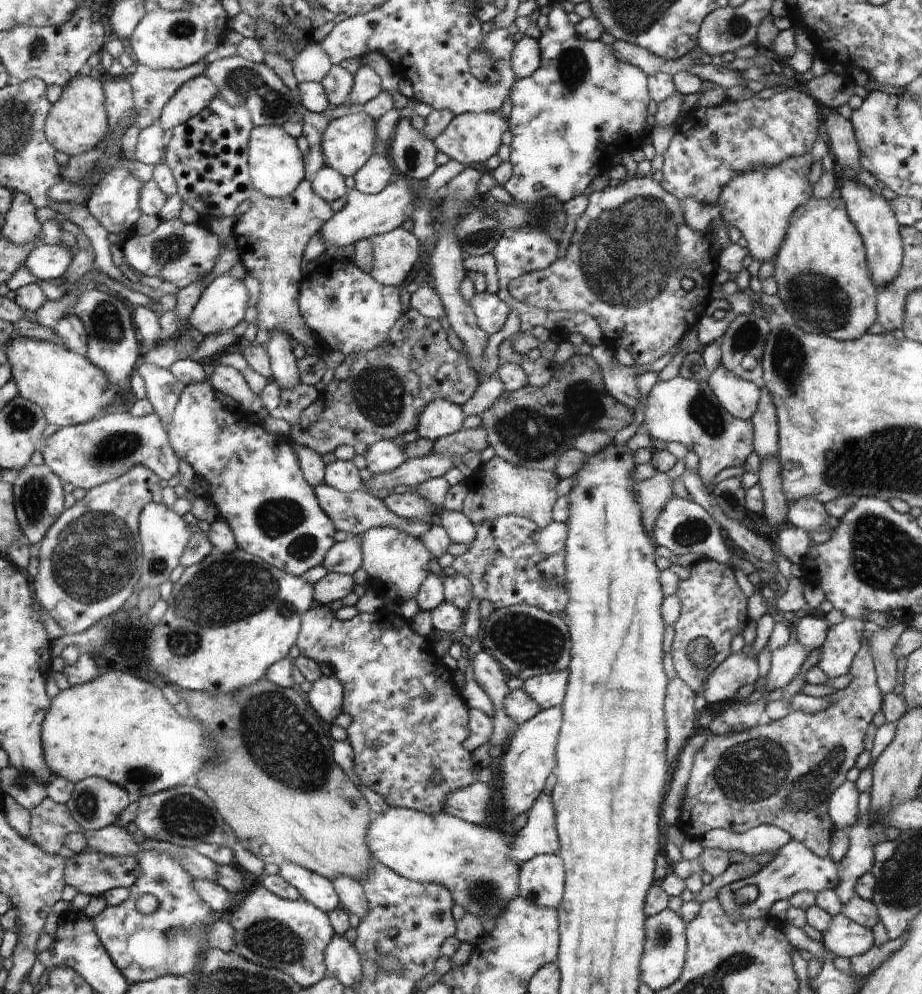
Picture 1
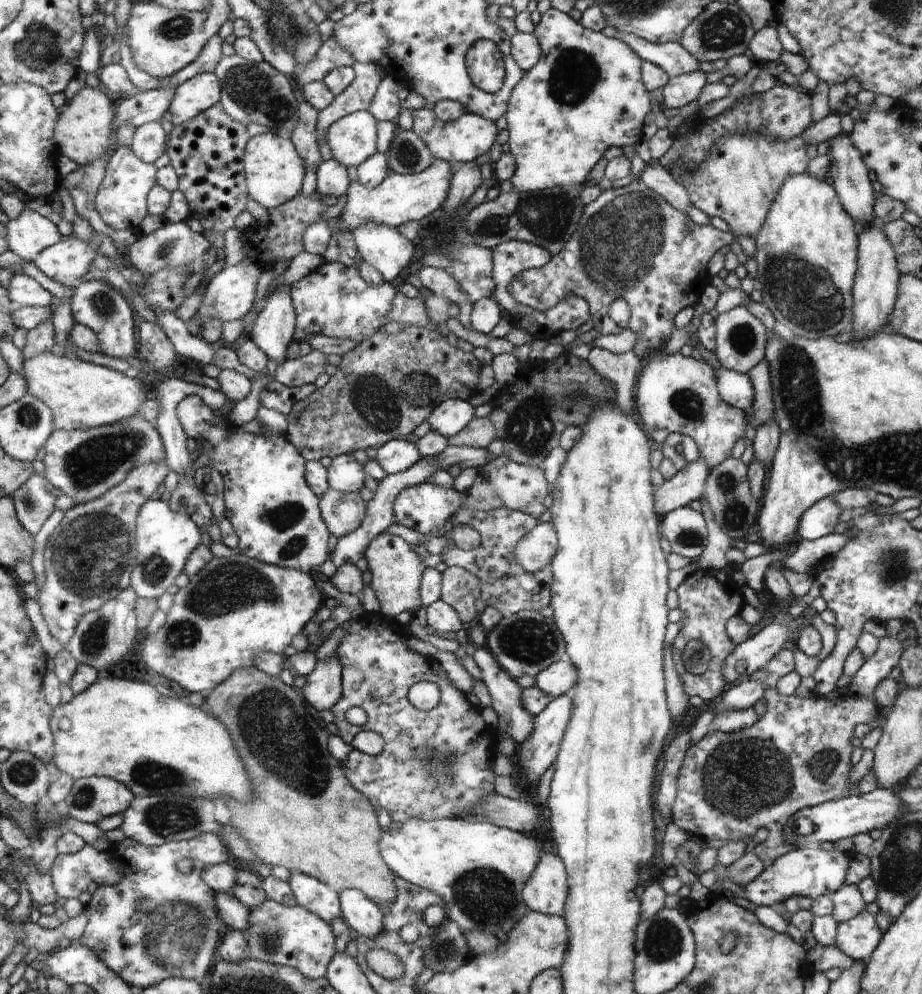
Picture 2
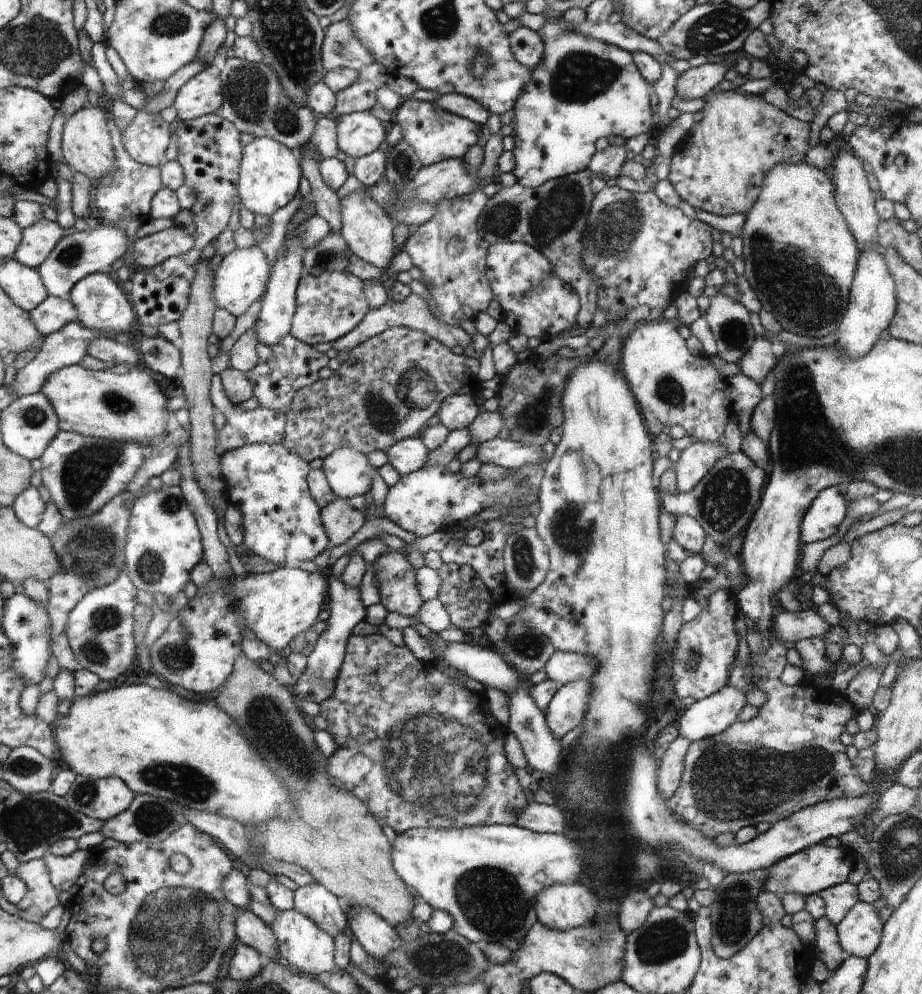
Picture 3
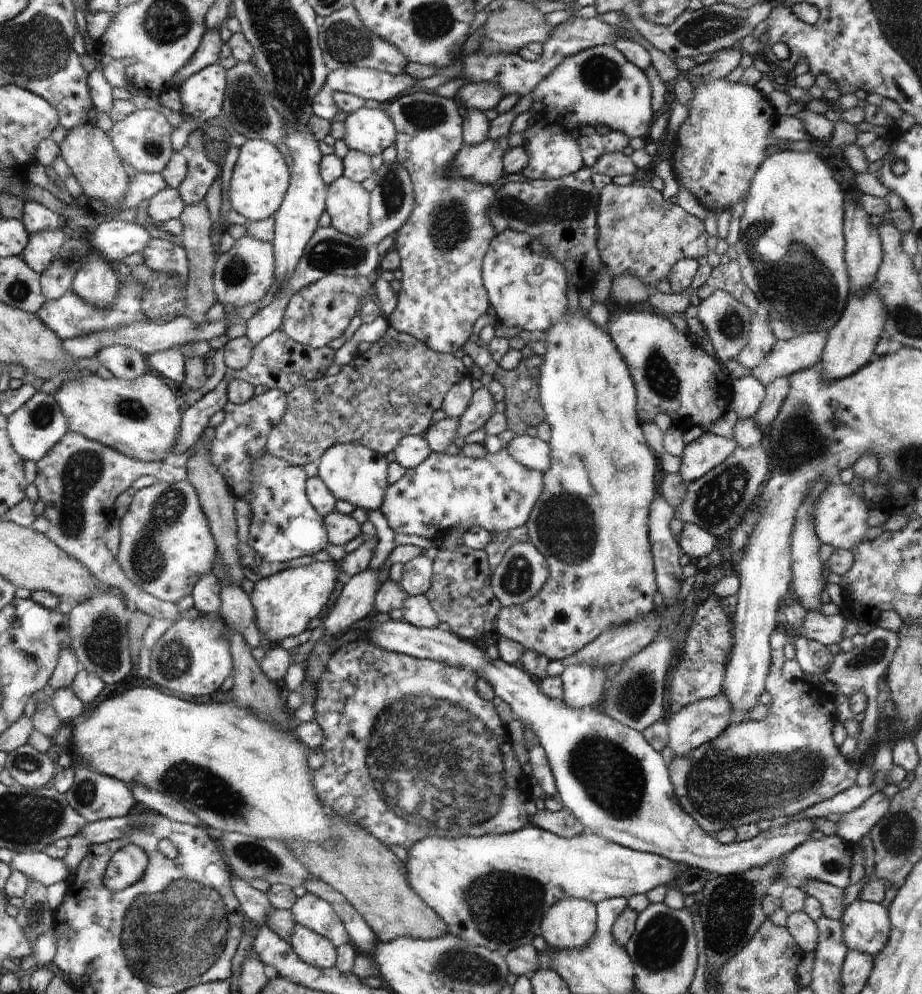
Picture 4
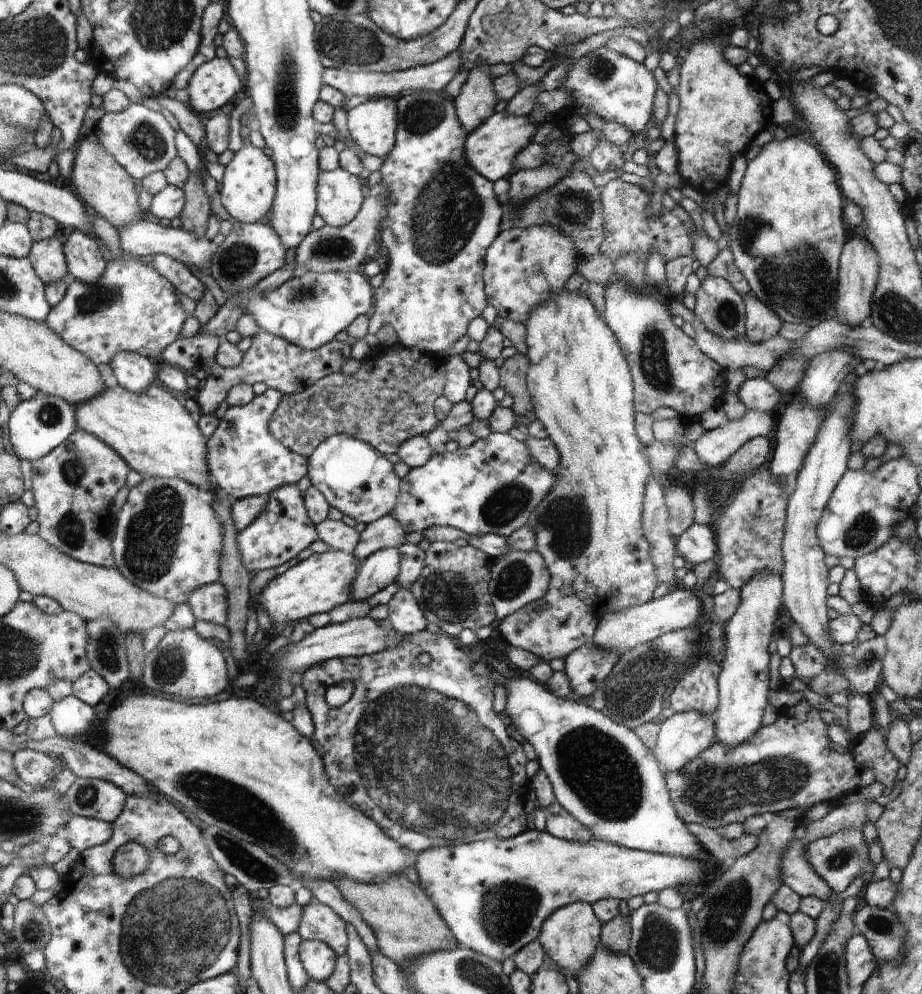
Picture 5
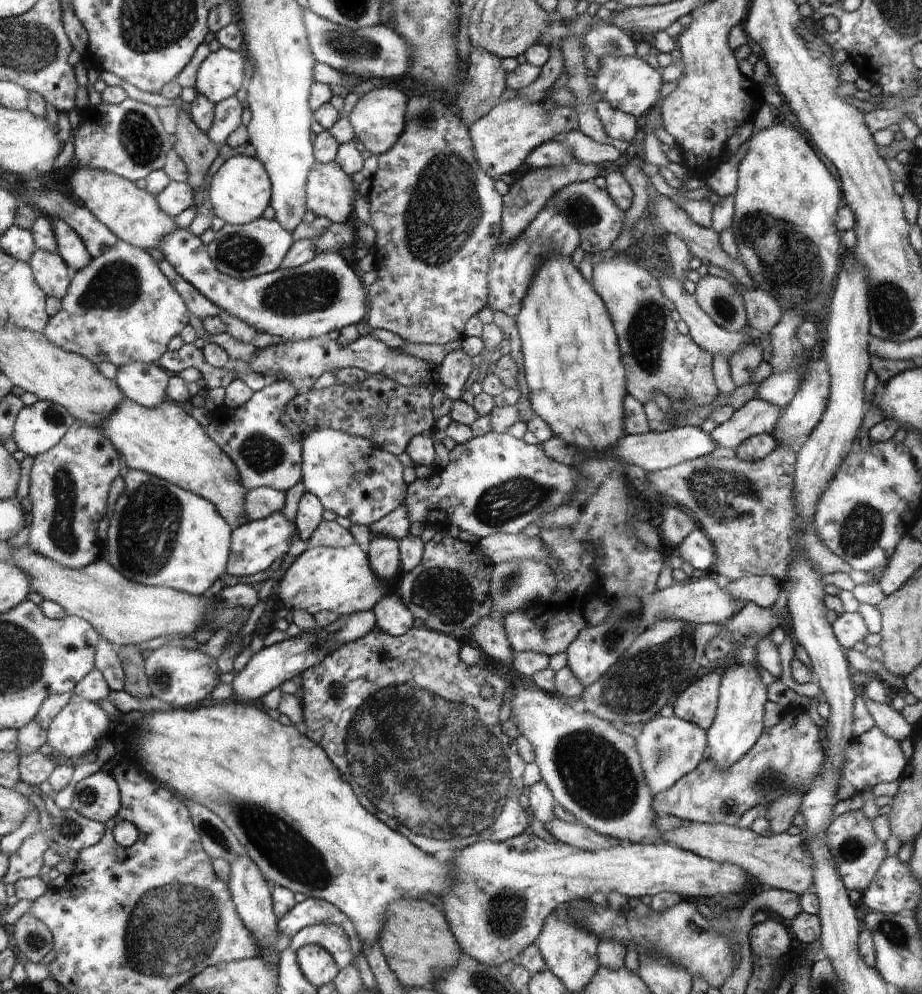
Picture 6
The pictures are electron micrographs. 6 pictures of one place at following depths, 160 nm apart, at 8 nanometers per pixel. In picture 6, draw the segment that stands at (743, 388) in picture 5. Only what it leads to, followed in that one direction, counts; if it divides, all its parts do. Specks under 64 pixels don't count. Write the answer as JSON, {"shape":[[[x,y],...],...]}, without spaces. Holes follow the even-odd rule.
{"shape":[[[803,370],[782,374],[772,373],[758,385],[756,398],[765,400],[783,410],[796,394],[803,379],[802,372]]]}

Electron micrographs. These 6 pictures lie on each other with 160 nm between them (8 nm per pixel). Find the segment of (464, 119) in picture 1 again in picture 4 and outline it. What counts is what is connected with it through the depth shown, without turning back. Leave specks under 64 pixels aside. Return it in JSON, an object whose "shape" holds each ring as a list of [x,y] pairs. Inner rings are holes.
{"shape":[[[413,90],[406,92],[404,95],[400,95],[392,101],[383,102],[381,109],[391,117],[396,125],[396,148],[397,148],[397,159],[403,164],[406,171],[409,172],[411,178],[411,185],[413,188],[413,195],[415,198],[415,205],[408,220],[397,230],[395,234],[395,243],[393,248],[398,251],[401,258],[402,270],[402,292],[398,293],[397,305],[392,310],[388,320],[384,317],[376,318],[371,323],[360,325],[354,332],[354,334],[337,350],[335,351],[334,363],[338,366],[346,366],[352,362],[352,359],[358,354],[357,346],[360,342],[370,342],[377,344],[377,340],[390,328],[398,329],[400,332],[405,332],[420,339],[424,344],[431,347],[439,353],[454,353],[458,348],[462,348],[463,344],[467,342],[468,338],[472,336],[472,328],[474,328],[474,322],[488,310],[488,293],[486,292],[483,278],[481,276],[481,266],[483,263],[484,255],[490,246],[491,240],[494,238],[495,230],[490,224],[488,218],[486,218],[486,211],[494,200],[494,190],[491,186],[477,183],[468,179],[454,179],[451,174],[451,164],[454,163],[454,158],[458,154],[459,150],[463,148],[463,118],[460,116],[458,111],[459,105],[456,100],[445,98],[434,94],[432,91],[424,92],[422,90]]]}

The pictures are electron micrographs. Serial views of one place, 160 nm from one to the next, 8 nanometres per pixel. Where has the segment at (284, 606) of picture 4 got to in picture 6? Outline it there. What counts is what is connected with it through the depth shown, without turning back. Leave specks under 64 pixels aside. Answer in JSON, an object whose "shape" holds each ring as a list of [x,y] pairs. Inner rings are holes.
{"shape":[[[354,543],[347,547],[312,547],[307,549],[288,568],[276,585],[274,596],[291,612],[302,610],[315,615],[322,611],[336,611],[339,615],[367,611],[380,600],[384,582],[375,574],[370,578],[370,562],[365,547]]]}

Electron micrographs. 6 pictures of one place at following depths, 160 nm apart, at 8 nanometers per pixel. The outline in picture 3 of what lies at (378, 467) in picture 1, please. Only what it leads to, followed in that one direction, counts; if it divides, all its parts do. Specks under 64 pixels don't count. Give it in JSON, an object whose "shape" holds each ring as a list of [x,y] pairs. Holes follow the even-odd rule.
{"shape":[[[408,437],[388,448],[385,453],[388,463],[400,476],[404,476],[425,466],[429,450],[424,446],[421,437]]]}

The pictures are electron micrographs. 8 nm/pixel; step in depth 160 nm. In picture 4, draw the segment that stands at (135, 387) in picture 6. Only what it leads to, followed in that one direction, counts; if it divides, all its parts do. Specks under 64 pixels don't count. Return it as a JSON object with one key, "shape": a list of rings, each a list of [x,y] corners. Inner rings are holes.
{"shape":[[[122,345],[101,348],[96,356],[112,372],[113,376],[124,380],[134,380],[150,370],[146,356],[136,349]]]}

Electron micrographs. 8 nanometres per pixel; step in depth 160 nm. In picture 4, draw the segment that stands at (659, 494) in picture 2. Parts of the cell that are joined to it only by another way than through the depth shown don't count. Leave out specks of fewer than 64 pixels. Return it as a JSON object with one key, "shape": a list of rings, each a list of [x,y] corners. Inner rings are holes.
{"shape":[[[704,432],[684,447],[679,470],[681,477],[687,484],[698,480],[709,470],[722,464],[737,446],[734,439]]]}

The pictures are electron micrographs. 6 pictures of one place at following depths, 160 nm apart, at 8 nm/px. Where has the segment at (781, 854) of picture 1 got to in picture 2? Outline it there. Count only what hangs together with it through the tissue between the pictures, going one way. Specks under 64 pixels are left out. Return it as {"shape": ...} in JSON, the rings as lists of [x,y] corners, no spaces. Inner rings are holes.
{"shape":[[[818,844],[794,848],[779,856],[769,867],[765,867],[764,872],[740,887],[741,891],[734,895],[764,907],[784,902],[792,896],[811,899],[822,895],[829,896],[844,885],[850,861],[849,854],[836,849],[826,851],[819,848]]]}

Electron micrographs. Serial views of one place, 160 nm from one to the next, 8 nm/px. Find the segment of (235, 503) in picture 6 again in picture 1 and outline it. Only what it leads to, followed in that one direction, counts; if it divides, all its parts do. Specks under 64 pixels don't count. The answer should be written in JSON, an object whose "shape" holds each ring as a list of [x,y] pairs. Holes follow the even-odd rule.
{"shape":[[[14,335],[5,349],[14,369],[14,382],[19,387],[19,394],[40,405],[43,412],[47,413],[48,422],[58,428],[92,420],[100,408],[108,404],[104,402],[106,392],[108,398],[113,400],[113,392],[108,390],[110,386],[104,372],[87,357],[74,353],[64,345]]]}

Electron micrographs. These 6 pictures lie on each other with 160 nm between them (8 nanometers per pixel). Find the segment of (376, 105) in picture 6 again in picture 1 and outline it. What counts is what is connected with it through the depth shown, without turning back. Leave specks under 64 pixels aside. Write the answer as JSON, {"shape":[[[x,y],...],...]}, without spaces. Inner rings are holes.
{"shape":[[[362,111],[332,119],[321,136],[325,165],[333,168],[343,177],[354,176],[373,155],[376,136],[373,118]]]}

